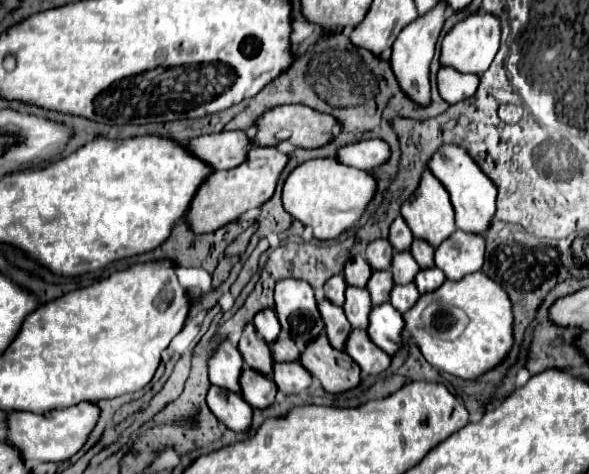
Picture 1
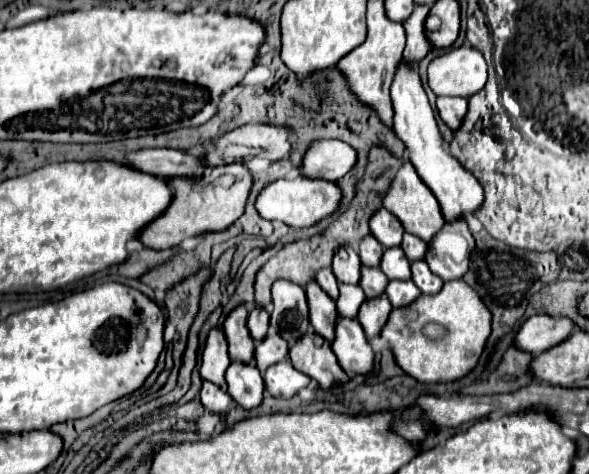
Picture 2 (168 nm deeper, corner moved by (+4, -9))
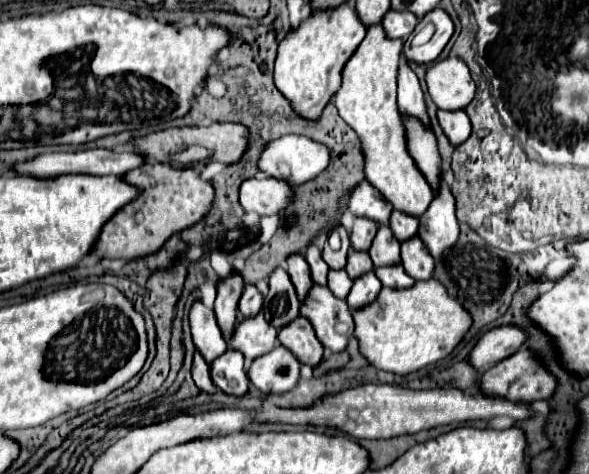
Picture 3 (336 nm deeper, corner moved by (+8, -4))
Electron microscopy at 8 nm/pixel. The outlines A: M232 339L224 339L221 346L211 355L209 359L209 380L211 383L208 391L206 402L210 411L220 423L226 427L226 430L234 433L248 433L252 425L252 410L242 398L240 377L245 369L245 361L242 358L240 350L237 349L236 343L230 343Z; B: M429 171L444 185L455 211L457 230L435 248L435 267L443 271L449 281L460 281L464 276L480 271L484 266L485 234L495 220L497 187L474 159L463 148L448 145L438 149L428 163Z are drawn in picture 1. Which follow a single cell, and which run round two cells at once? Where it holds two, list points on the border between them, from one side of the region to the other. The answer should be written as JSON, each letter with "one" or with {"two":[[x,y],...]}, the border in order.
{"A":{"two":[[211,385],[222,386],[240,395]]},"B":{"two":[[457,230],[460,229],[466,233],[482,234],[484,236]]}}

